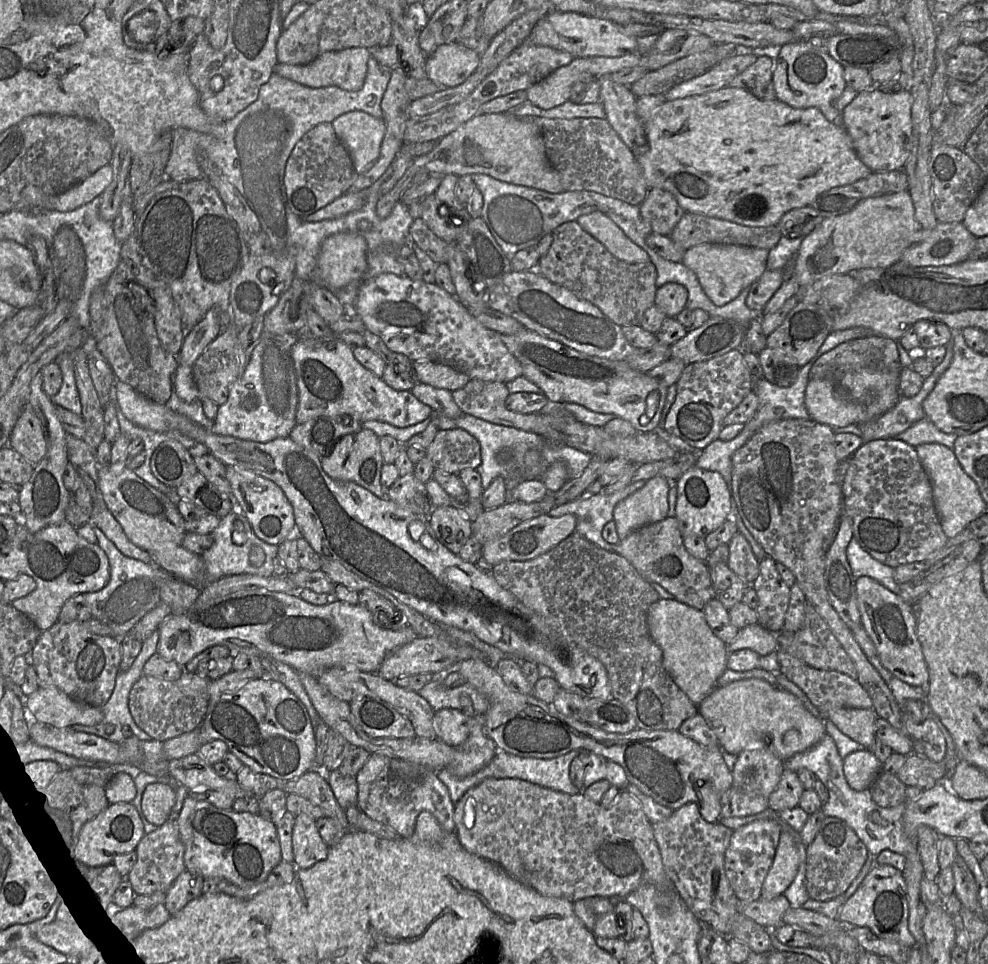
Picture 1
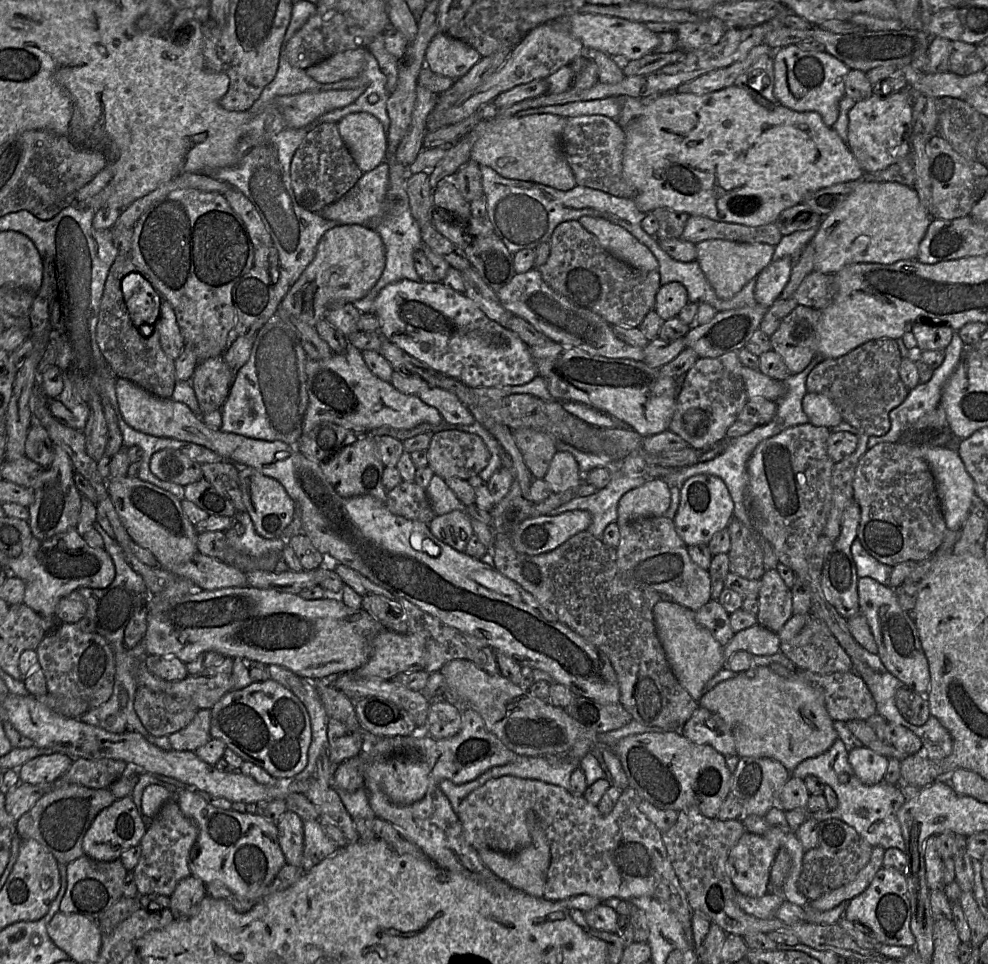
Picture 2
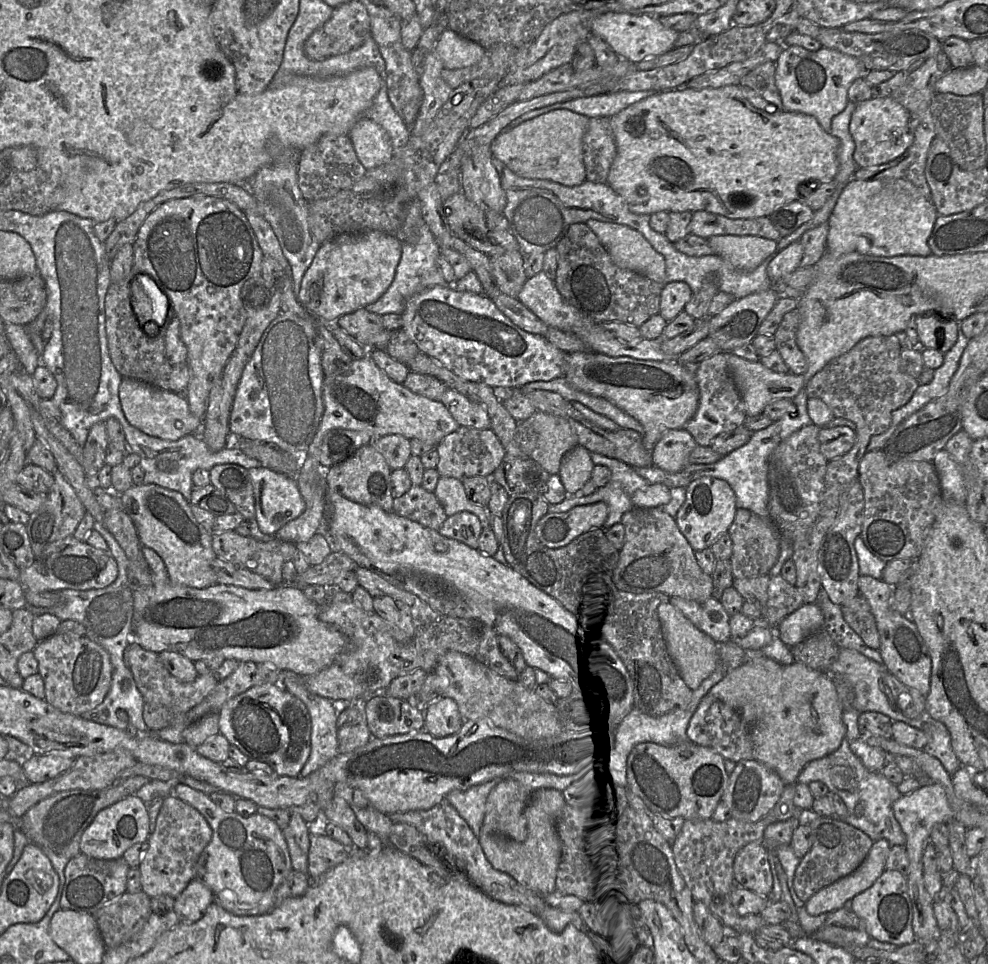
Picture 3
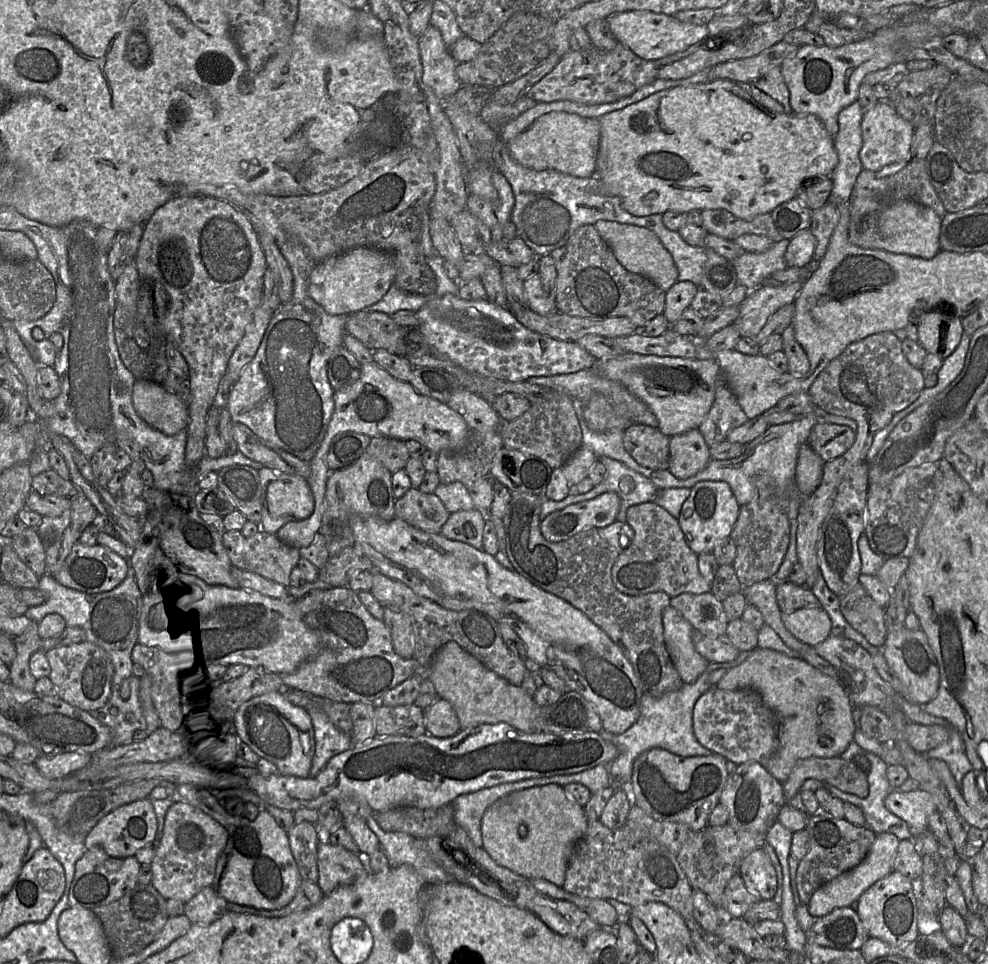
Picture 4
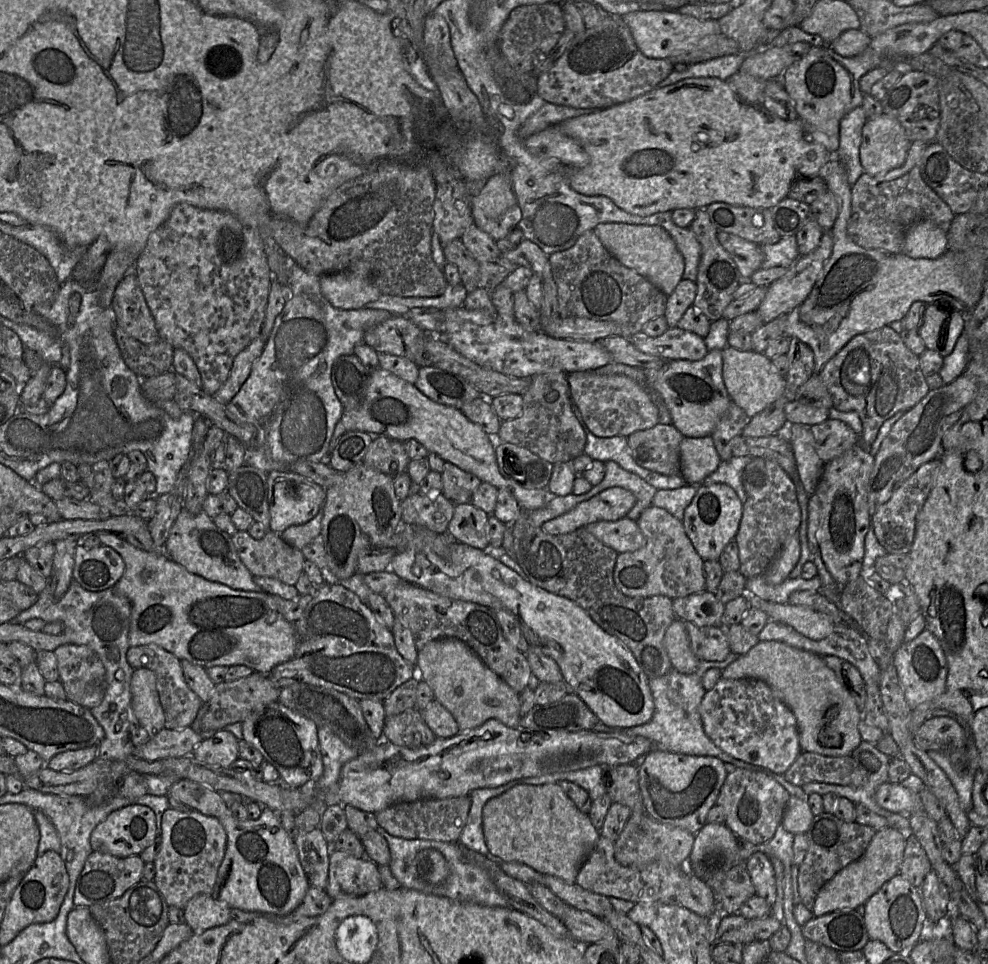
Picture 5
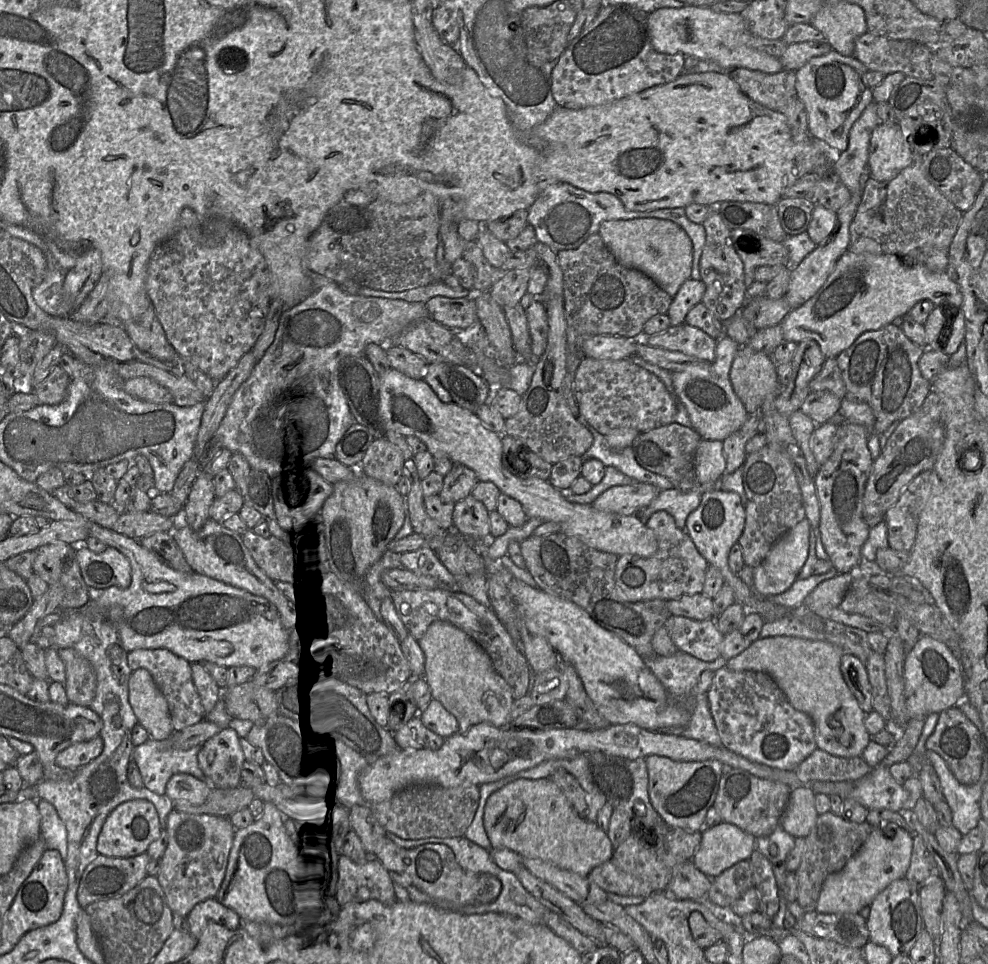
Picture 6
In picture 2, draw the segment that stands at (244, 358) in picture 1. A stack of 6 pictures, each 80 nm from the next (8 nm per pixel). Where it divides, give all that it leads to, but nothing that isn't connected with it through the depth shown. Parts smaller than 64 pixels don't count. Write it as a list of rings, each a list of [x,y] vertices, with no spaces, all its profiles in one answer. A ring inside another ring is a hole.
[[[223,355],[197,364],[191,384],[203,414],[217,409],[221,411],[233,380],[233,372]]]

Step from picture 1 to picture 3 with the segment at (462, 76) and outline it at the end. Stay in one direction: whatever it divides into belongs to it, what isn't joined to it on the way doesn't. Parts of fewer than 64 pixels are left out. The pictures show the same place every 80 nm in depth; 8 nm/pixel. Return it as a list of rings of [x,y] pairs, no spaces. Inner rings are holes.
[[[449,29],[440,34],[434,50],[443,62],[444,68],[448,70],[474,65],[482,59],[485,52],[479,44]]]

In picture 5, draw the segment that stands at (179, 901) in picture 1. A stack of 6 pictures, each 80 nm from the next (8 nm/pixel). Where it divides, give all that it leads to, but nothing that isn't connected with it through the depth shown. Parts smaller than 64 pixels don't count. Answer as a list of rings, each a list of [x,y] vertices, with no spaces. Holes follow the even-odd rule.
[[[198,894],[191,898],[183,909],[184,918],[194,933],[225,925],[231,919],[230,907],[219,903],[209,894]]]

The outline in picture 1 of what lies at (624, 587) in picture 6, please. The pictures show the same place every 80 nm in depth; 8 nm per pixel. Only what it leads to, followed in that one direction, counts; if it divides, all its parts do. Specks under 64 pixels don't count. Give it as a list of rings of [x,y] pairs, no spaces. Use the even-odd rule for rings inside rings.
[[[667,517],[660,522],[648,524],[632,531],[626,538],[619,541],[618,555],[624,557],[645,581],[659,584],[668,593],[672,594],[676,601],[682,604],[697,610],[703,610],[707,603],[714,599],[715,591],[713,589],[709,568],[706,562],[692,557],[686,551],[683,544],[683,537],[675,517]]]

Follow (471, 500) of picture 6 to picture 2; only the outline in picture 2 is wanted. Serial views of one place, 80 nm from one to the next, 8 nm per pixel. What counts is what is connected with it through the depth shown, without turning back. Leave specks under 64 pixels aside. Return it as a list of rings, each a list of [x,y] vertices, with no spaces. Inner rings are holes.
[[[459,510],[436,515],[428,526],[437,539],[459,552],[465,551],[467,543],[474,535],[470,517]]]

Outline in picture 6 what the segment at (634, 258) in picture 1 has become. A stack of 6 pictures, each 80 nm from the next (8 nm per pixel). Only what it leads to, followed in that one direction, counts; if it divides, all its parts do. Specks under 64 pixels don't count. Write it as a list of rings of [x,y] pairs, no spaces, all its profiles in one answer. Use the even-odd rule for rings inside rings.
[[[635,218],[603,222],[597,232],[616,261],[650,277],[669,296],[674,297],[680,286],[690,278],[693,261],[693,245],[687,233],[676,223],[658,218]]]

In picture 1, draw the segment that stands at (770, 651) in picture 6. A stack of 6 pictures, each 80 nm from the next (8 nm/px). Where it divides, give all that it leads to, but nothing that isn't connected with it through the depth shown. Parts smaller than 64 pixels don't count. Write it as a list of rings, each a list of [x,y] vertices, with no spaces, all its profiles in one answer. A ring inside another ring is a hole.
[[[758,678],[717,686],[698,705],[698,713],[715,732],[722,751],[735,756],[748,748],[769,748],[786,761],[826,735],[825,720],[811,714],[792,693]]]

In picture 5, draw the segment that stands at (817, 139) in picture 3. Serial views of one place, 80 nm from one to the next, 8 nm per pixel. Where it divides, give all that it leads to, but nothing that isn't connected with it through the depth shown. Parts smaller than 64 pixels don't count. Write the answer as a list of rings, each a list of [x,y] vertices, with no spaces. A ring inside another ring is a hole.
[[[697,77],[678,81],[674,84],[655,88],[632,100],[603,108],[590,114],[568,118],[556,125],[561,133],[576,140],[589,156],[589,162],[582,168],[570,168],[571,188],[586,196],[606,196],[622,210],[638,215],[649,216],[658,212],[676,209],[706,209],[716,202],[752,208],[772,208],[787,198],[791,187],[799,180],[823,175],[832,154],[820,143],[813,141],[801,120],[787,121],[769,112],[760,103],[748,103],[740,98],[725,80],[715,77]]]

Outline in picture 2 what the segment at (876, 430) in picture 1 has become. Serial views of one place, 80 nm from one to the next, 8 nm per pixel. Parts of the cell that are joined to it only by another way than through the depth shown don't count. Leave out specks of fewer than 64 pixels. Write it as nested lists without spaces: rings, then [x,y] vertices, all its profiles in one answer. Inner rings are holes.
[[[954,331],[951,342],[944,350],[945,358],[943,363],[934,369],[933,375],[929,381],[925,383],[919,383],[914,389],[910,390],[909,394],[900,405],[890,411],[889,419],[891,425],[888,432],[881,436],[870,436],[868,439],[868,448],[882,442],[899,441],[902,433],[907,428],[915,424],[922,416],[926,415],[939,405],[943,387],[958,365],[965,348],[966,345],[961,339],[958,331]]]

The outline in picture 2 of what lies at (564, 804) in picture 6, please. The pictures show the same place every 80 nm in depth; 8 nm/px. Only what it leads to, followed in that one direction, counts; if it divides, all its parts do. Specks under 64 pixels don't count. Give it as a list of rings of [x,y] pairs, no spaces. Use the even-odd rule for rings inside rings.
[[[529,813],[529,829],[532,842],[519,852],[505,854],[490,849],[481,849],[478,853],[484,865],[501,880],[528,895],[543,898],[547,872],[551,862],[550,843],[545,825],[535,813]]]

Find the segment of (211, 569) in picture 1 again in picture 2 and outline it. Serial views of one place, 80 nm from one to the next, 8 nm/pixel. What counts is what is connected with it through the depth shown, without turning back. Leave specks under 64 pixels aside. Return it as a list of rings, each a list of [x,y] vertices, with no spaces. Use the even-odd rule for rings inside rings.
[[[246,511],[237,512],[233,520],[244,525],[244,533],[238,536],[233,526],[224,533],[227,544],[239,553],[253,557],[264,556],[269,553],[281,553],[287,543],[284,538],[266,539],[258,535]]]

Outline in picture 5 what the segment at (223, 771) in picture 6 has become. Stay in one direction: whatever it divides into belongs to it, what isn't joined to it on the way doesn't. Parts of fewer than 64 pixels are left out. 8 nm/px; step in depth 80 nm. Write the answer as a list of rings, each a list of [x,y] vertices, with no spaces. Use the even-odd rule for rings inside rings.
[[[218,730],[209,738],[204,738],[194,748],[196,759],[209,765],[231,768],[239,757],[238,739],[226,730]]]

